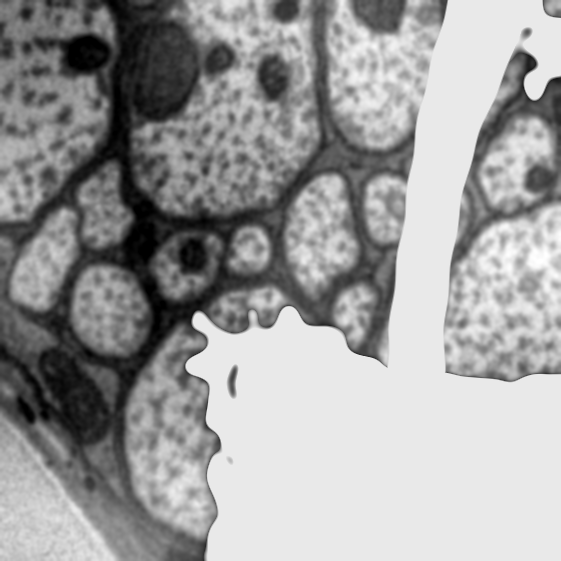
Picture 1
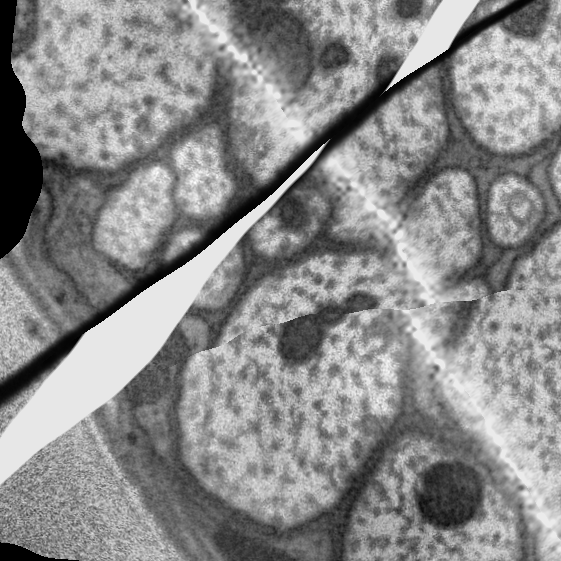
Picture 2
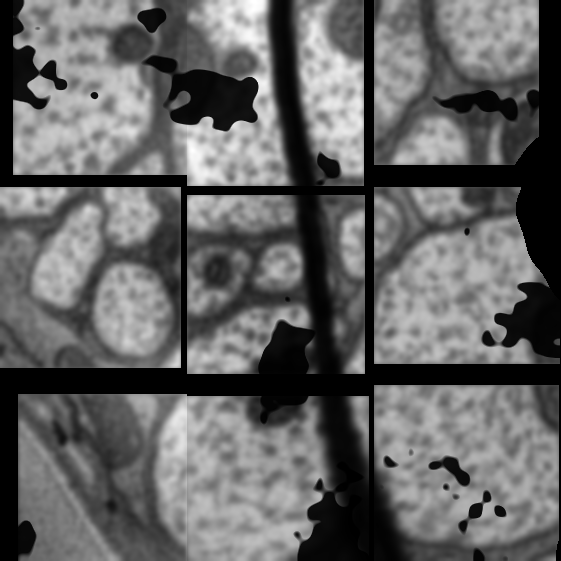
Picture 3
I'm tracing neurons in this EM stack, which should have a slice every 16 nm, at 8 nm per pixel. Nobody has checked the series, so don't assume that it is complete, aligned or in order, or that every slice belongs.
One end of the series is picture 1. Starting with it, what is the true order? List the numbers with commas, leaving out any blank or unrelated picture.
1, 3, 2

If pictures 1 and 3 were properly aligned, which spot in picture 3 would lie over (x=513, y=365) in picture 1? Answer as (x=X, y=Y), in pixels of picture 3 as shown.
(x=433, y=398)

